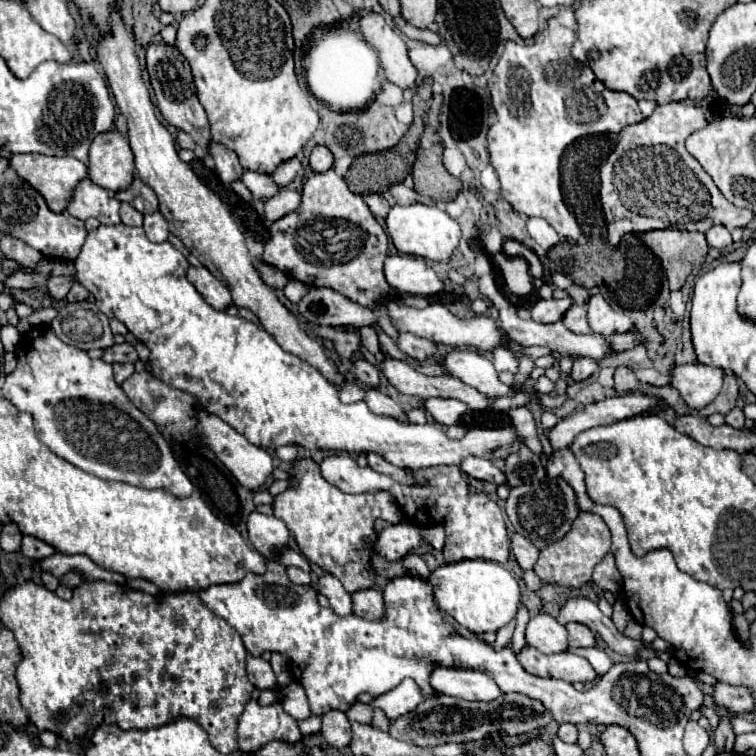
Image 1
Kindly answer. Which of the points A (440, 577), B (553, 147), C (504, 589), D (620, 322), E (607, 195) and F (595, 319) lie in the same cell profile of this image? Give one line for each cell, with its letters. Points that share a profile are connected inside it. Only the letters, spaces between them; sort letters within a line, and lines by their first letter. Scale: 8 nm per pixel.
A C
B
D F
E

